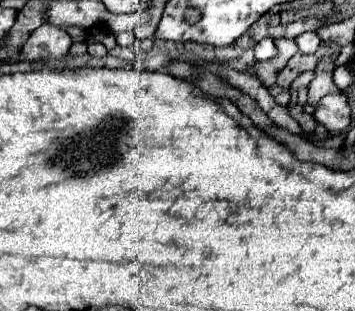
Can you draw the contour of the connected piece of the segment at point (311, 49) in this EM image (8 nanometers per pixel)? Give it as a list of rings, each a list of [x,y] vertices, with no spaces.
[[[304,33],[300,37],[296,37],[298,41],[298,47],[300,47],[300,53],[306,53],[306,55],[312,55],[318,51],[318,45],[320,45],[320,37],[316,33]]]

